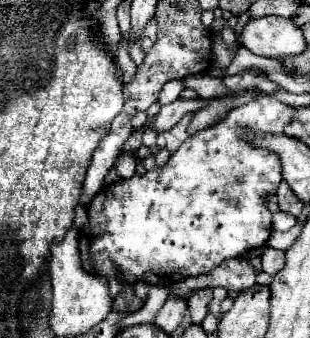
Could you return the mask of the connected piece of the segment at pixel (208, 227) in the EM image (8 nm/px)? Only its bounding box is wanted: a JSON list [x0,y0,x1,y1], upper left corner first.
[78,96,294,300]

